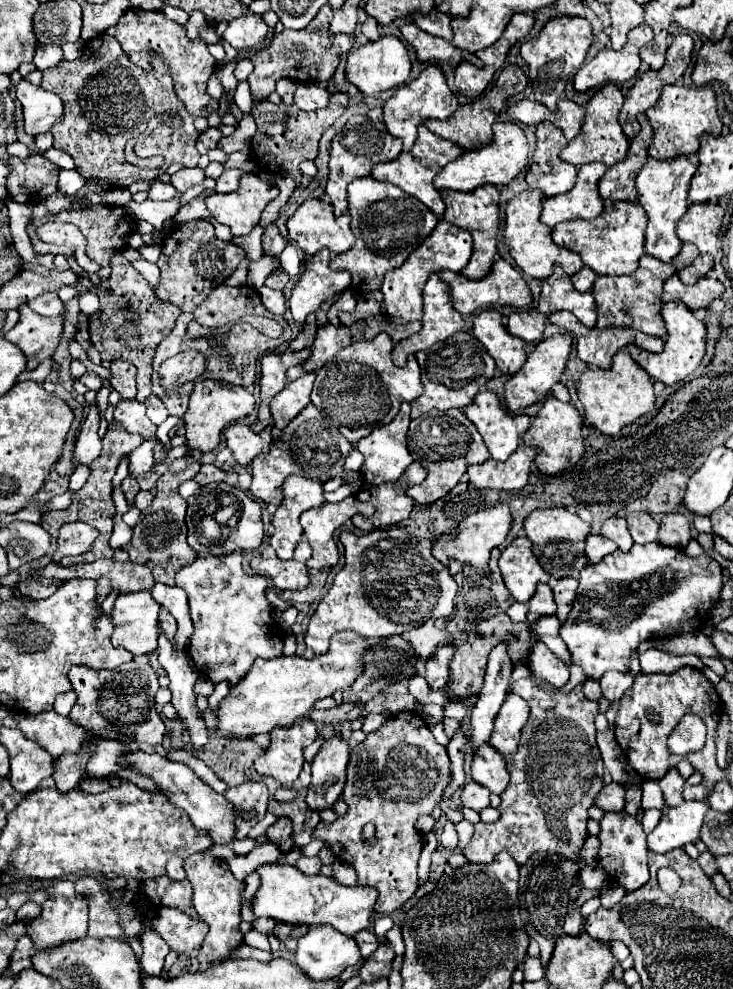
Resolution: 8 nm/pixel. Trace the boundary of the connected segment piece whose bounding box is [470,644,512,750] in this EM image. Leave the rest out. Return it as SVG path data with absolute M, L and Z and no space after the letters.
M500 644L488 656L486 682L478 694L476 706L472 708L472 718L470 718L472 750L478 750L480 746L484 746L492 734L494 718L506 698L510 672L512 672L512 660L506 652L506 646Z

